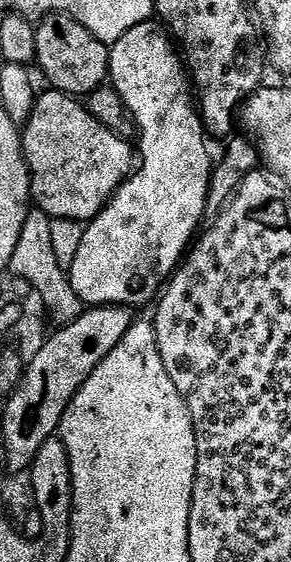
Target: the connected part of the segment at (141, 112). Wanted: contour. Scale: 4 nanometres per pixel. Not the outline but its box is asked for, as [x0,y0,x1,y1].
[70,20,214,308]

